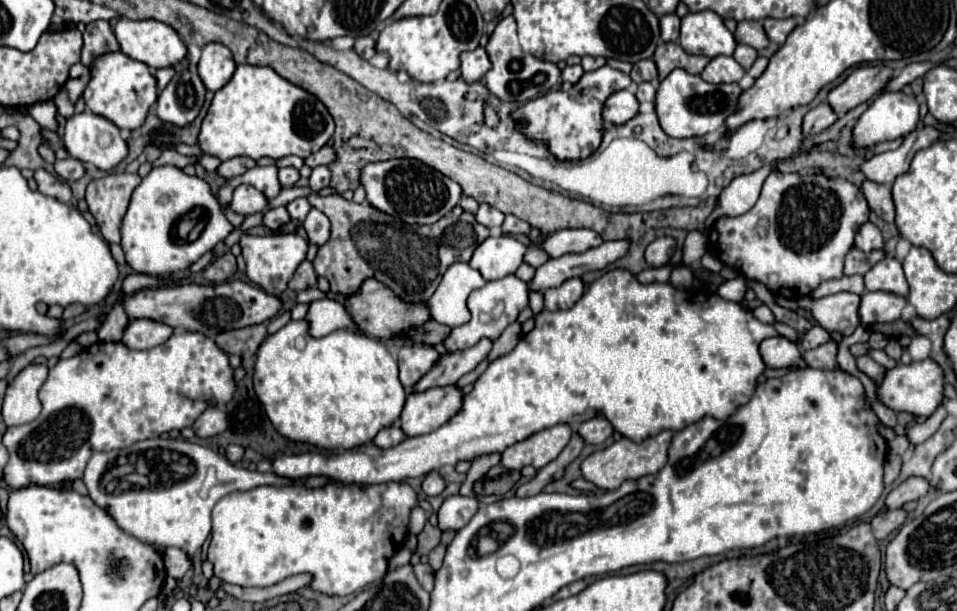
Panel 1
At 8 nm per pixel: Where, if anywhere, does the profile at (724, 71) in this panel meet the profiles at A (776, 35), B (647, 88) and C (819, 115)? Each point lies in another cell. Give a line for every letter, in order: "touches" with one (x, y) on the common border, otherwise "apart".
A: apart
B: apart
C: apart

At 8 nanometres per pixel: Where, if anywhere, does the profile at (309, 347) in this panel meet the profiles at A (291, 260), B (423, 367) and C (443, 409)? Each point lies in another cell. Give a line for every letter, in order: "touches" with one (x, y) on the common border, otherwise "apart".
A: apart
B: touches (398, 375)
C: touches (402, 406)

